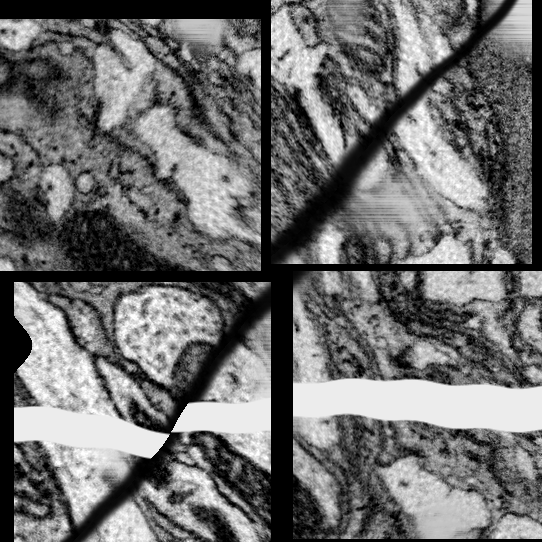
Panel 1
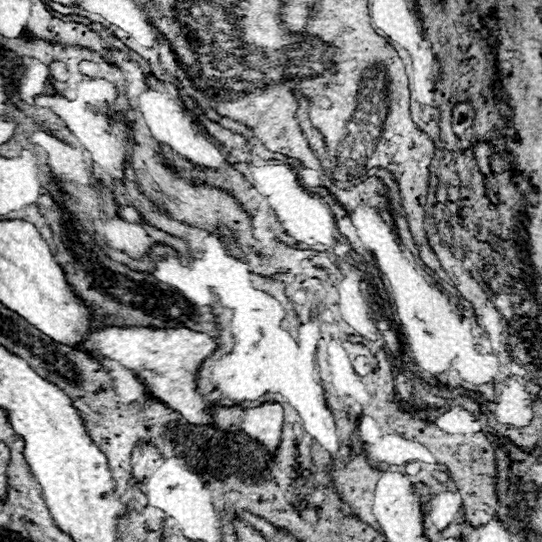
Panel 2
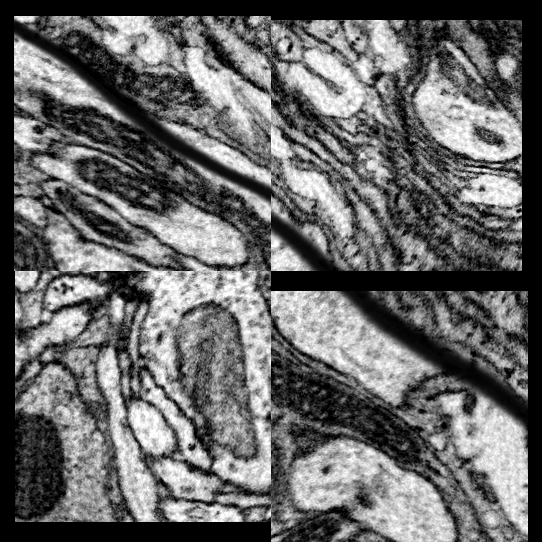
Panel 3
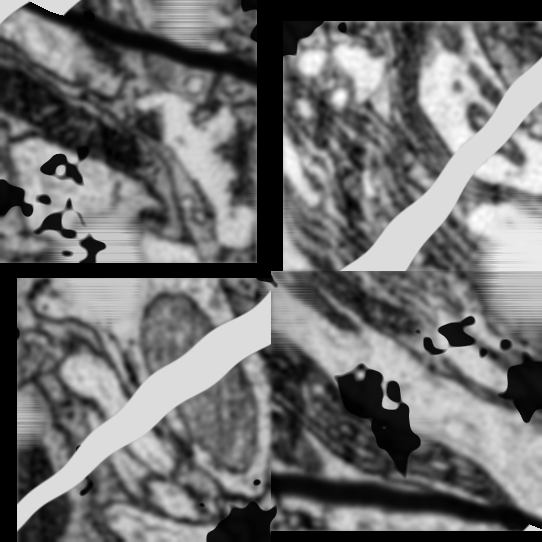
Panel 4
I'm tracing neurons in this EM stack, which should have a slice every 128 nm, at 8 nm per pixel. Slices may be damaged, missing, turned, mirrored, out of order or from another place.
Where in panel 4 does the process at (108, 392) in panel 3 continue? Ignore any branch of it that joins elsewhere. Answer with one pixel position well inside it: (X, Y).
(131, 472)

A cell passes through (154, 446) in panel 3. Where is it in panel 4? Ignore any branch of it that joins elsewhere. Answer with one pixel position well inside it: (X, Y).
(81, 371)

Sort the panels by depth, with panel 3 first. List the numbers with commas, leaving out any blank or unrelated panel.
3, 4, 1, 2

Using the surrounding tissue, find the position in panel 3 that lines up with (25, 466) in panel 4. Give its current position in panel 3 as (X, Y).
(39, 445)

